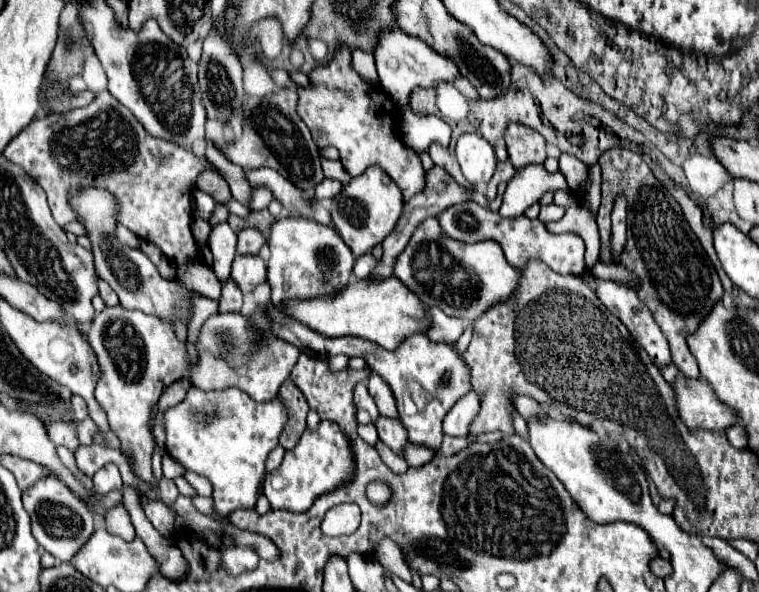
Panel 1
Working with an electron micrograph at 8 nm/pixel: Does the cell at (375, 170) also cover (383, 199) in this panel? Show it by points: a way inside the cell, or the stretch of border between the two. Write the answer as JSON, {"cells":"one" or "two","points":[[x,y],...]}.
{"cells":"one","points":[[381,193]]}

